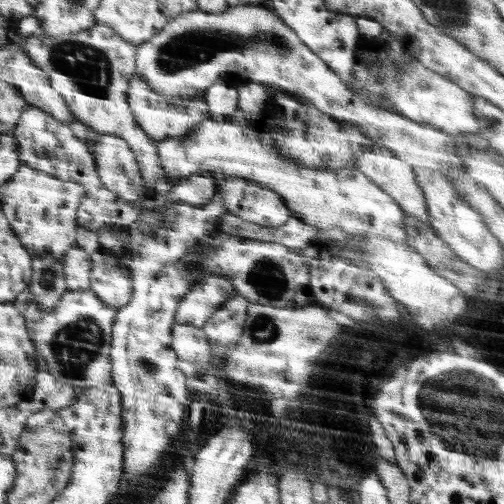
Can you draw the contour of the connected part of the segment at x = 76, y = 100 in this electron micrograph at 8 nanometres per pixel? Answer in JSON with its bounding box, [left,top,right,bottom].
[22,24,174,194]

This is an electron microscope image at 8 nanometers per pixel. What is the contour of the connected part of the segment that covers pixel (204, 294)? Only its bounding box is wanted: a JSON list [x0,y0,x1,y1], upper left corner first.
[175,276,235,327]

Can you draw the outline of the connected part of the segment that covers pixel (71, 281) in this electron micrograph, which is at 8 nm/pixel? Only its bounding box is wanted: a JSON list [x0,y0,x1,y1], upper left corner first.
[60,248,91,290]

